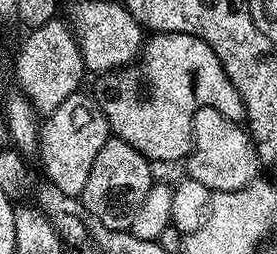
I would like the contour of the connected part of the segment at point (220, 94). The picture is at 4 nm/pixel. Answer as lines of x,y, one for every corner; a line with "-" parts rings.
157,32
150,38
153,39
142,45
136,61
96,79
95,97
107,116
110,131
131,144
131,148
138,150
150,163
177,162
180,158
182,161
188,159
193,148
193,117
199,108
215,108
215,112
223,112
232,122
241,122
245,118
245,105
219,56
215,56
203,40
184,32

